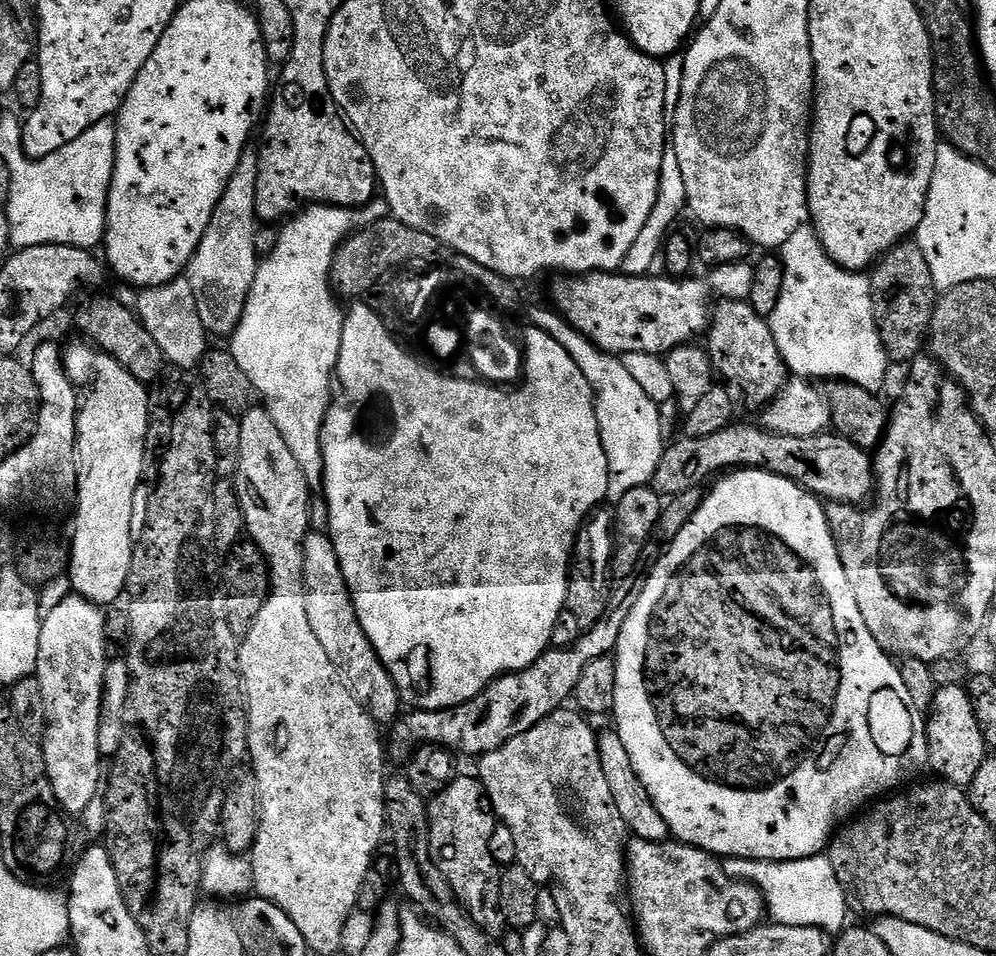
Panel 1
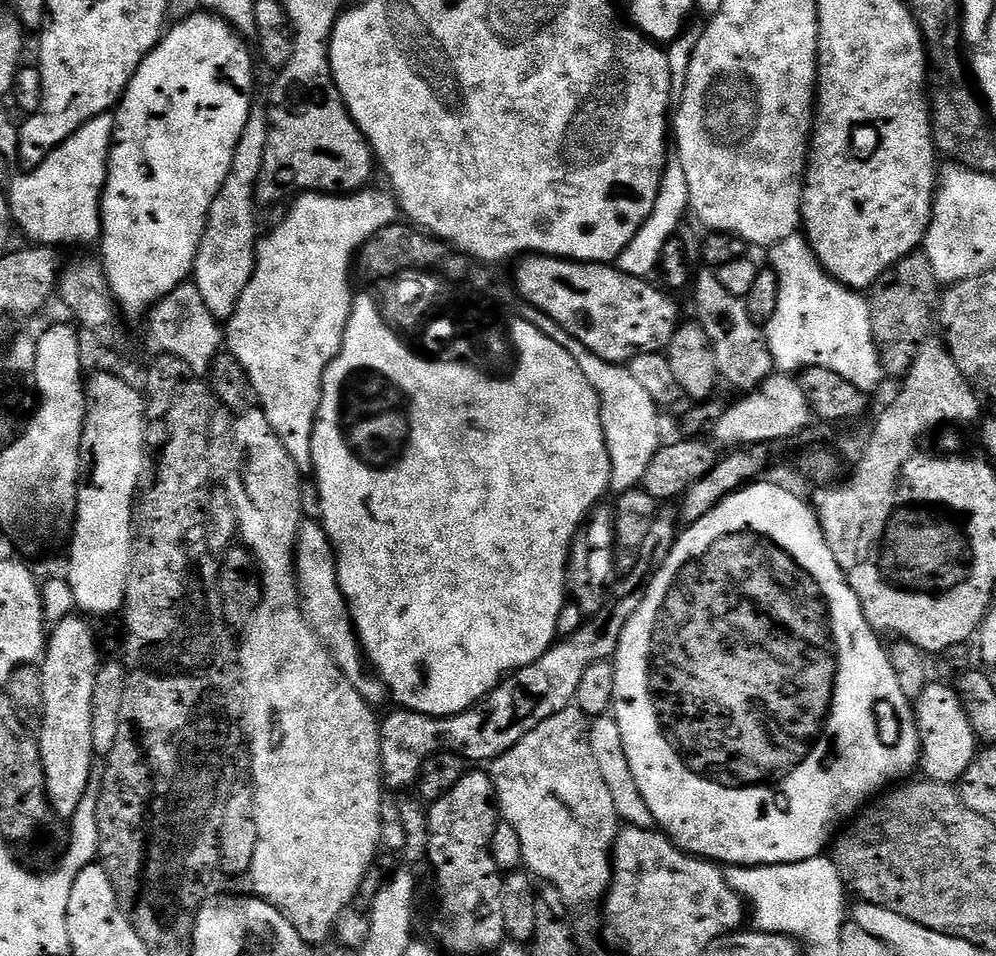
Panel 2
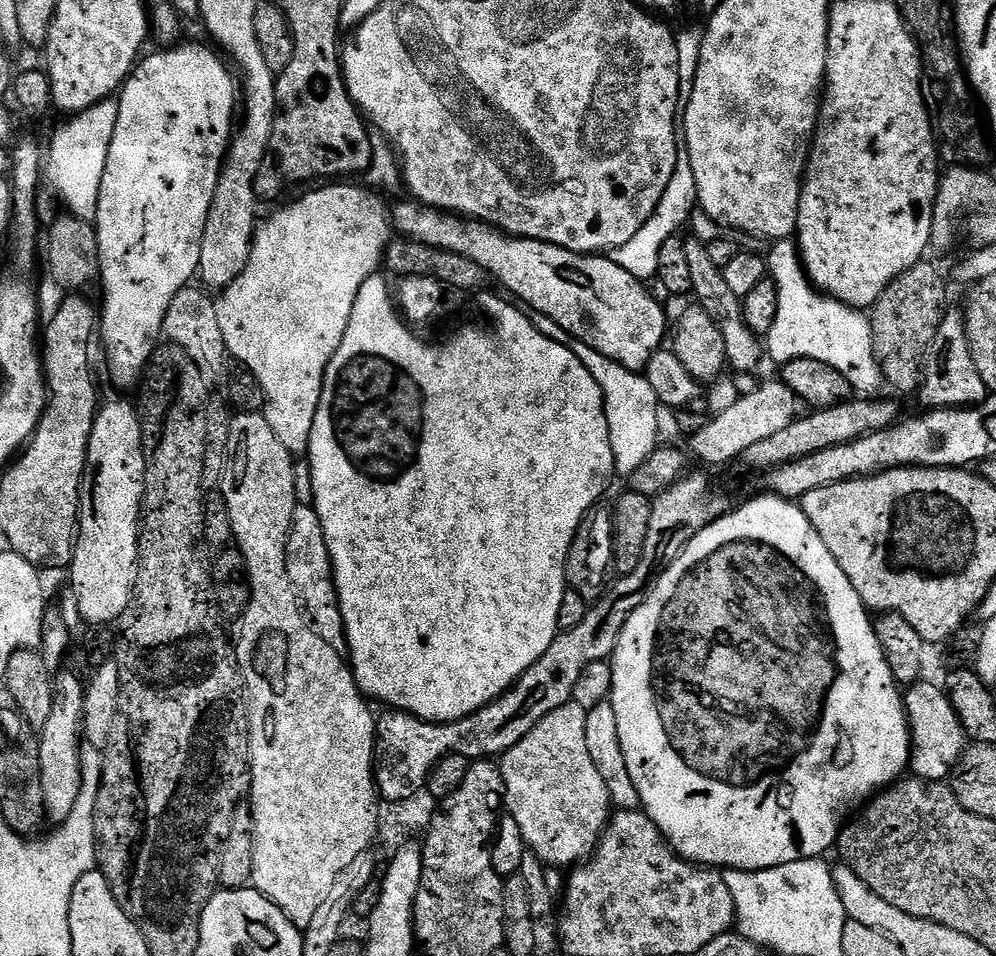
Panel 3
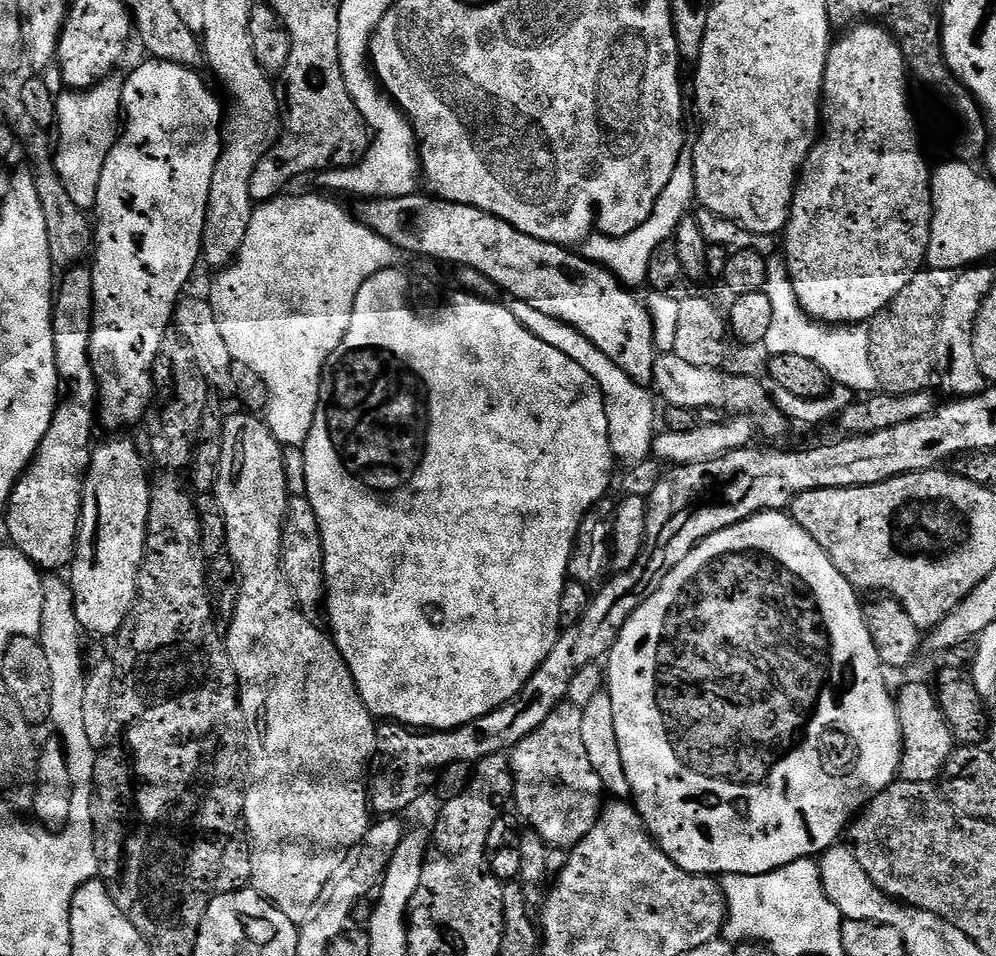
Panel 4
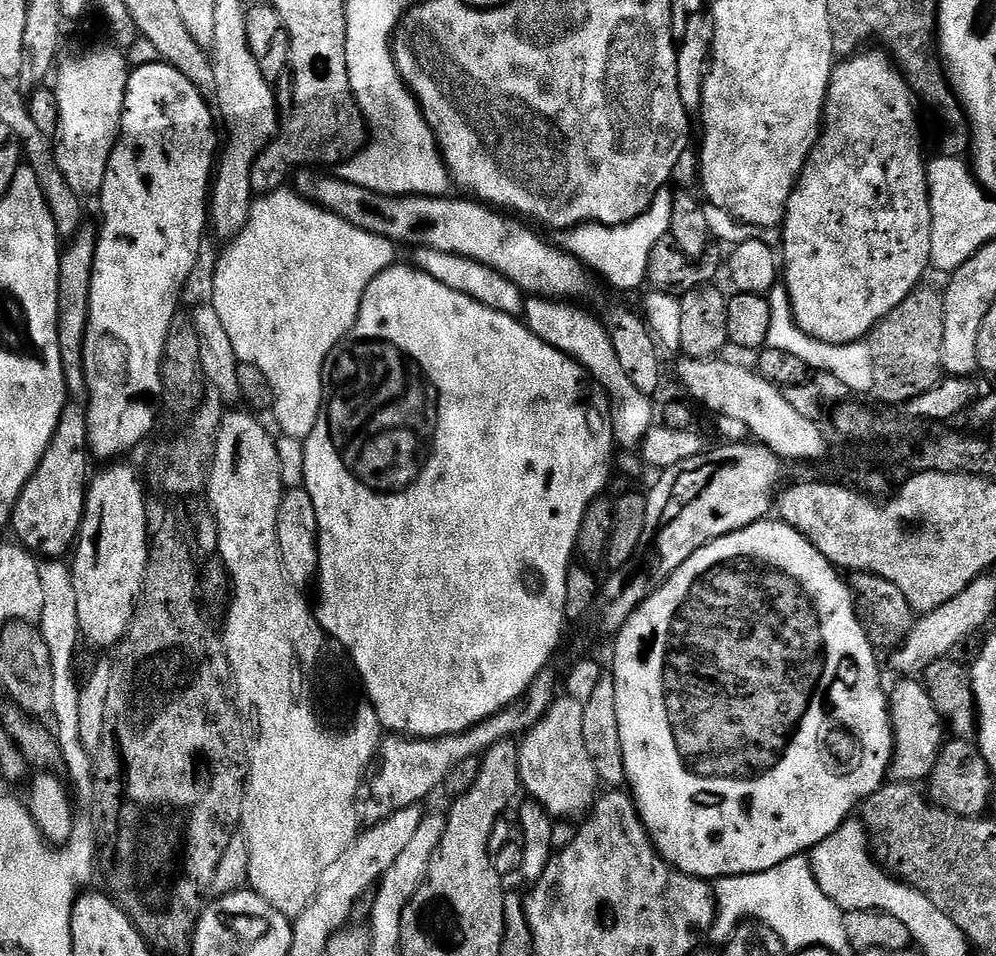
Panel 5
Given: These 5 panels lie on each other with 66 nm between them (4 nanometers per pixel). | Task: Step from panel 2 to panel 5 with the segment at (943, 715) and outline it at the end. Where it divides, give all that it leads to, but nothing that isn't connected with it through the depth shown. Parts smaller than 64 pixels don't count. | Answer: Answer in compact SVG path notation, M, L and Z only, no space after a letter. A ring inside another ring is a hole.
M900 678L895 682L897 684L890 688L888 696L888 716L892 719L892 743L894 745L890 776L897 784L919 785L927 781L936 768L936 758L940 755L942 745L946 740L946 725L941 720L938 710L934 710L934 702L930 702L930 694L919 679Z

